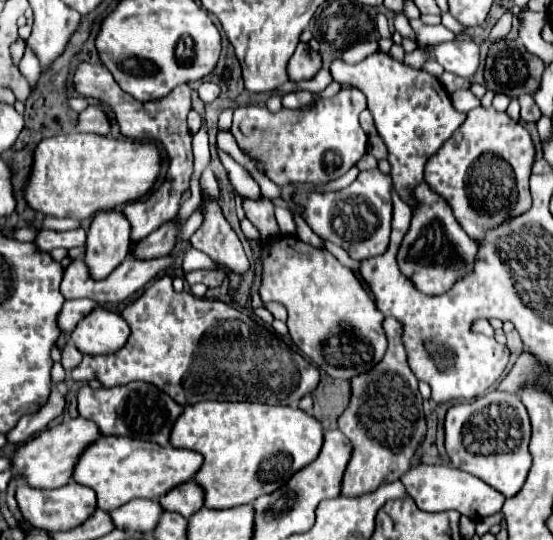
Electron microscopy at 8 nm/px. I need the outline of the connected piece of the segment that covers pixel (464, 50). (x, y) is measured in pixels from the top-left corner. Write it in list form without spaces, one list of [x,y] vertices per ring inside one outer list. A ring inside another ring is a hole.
[[[444,41],[430,47],[434,59],[450,73],[470,77],[478,69],[478,45],[474,41]]]

